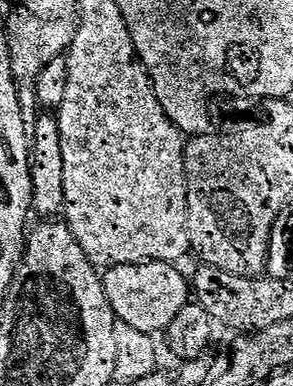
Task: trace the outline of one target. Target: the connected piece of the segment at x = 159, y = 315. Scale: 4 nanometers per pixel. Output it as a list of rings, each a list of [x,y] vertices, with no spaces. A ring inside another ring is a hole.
[[[173,263],[117,264],[116,290],[124,321],[137,328],[167,330],[192,299],[192,287]]]

